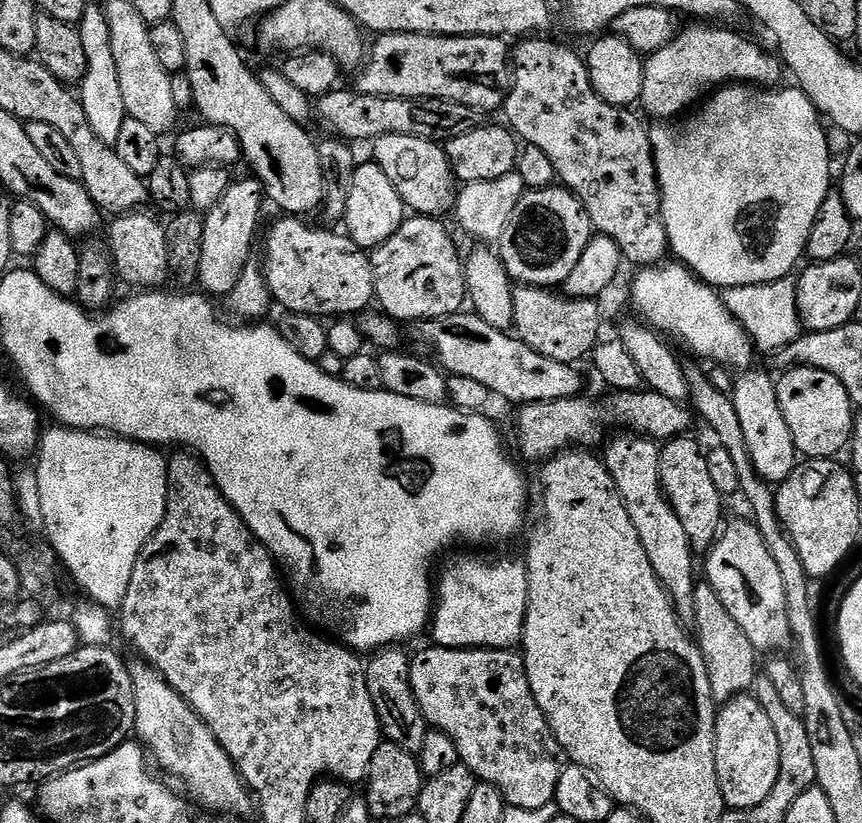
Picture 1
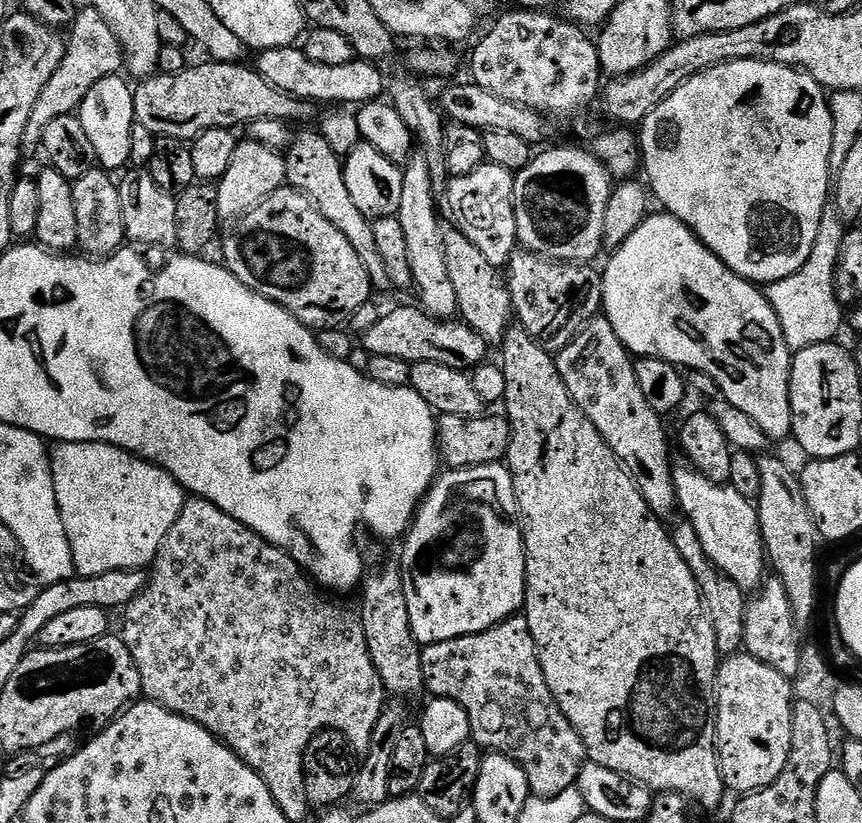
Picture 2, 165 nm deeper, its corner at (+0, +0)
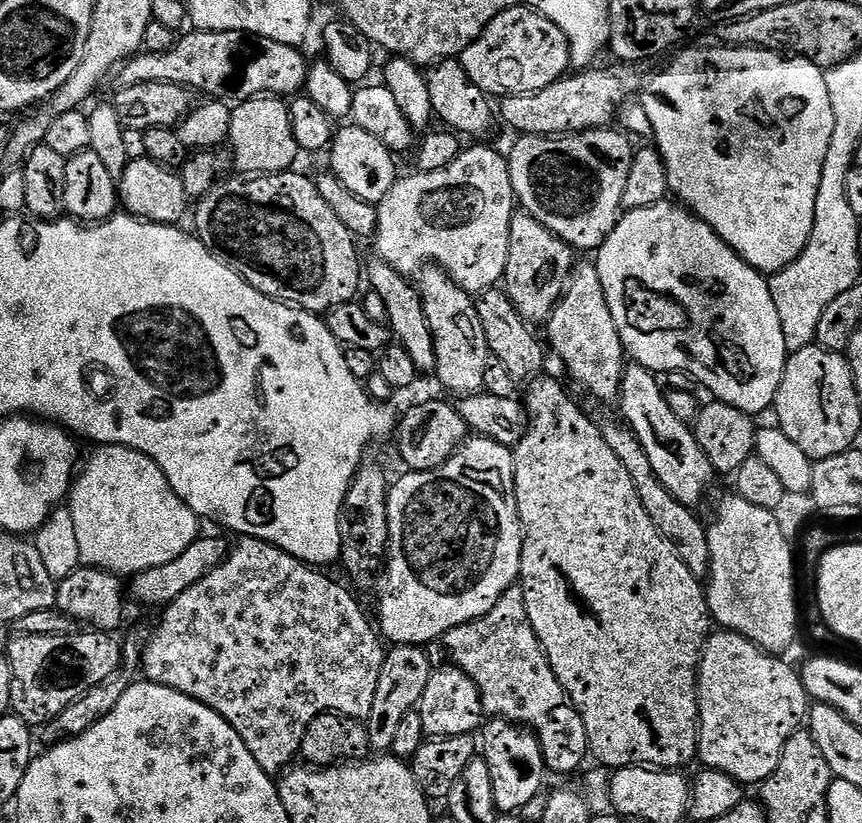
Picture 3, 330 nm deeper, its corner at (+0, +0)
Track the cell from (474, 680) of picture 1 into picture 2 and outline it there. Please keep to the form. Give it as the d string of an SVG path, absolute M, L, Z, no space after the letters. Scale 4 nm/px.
M517 614L508 620L503 620L498 626L494 626L485 632L479 632L477 636L463 636L462 638L454 638L446 642L423 645L420 649L420 657L422 658L422 678L424 679L425 689L429 693L432 691L431 695L433 697L441 696L442 698L450 698L454 702L458 702L458 706L462 706L462 710L466 710L466 718L470 718L472 740L479 744L481 749L488 752L500 752L502 755L510 757L514 762L518 762L518 766L522 766L522 770L526 774L528 791L532 796L554 798L558 794L562 794L562 790L570 790L576 787L576 779L586 762L584 743L574 730L574 726L570 726L566 714L562 714L558 702L554 702L554 694L550 694L550 686L546 686L546 678L542 674L542 666L538 662L536 643L530 634L528 619L523 614Z

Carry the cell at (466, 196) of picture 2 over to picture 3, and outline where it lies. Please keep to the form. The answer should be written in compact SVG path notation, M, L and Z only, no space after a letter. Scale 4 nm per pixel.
M465 147L450 166L433 172L417 171L415 175L397 179L390 194L379 203L375 255L409 278L423 272L426 266L436 265L467 292L479 294L497 287L504 278L510 250L510 222L518 208L507 159L492 148Z

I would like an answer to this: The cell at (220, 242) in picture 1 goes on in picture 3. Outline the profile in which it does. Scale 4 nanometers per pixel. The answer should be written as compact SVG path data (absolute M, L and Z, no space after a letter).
M258 96L255 100L239 101L232 108L228 139L235 171L252 178L287 172L295 165L292 163L296 156L301 155L298 142L294 138L288 104L274 96Z

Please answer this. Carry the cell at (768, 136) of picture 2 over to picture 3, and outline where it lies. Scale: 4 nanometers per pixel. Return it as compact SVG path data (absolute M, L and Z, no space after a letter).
M715 47L688 48L681 56L673 55L672 65L662 69L649 84L647 81L643 85L638 100L644 105L646 115L650 118L652 136L666 162L669 193L673 197L677 196L675 199L692 215L706 221L722 238L722 242L729 244L750 267L761 274L775 274L796 261L806 242L810 242L810 230L814 230L814 201L818 199L818 182L822 182L822 162L826 162L830 134L834 134L834 110L830 110L825 69L809 60L789 58L779 52L767 52L765 48Z

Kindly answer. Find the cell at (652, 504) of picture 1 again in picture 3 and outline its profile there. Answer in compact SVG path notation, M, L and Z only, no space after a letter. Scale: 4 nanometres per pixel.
M580 262L577 263L576 267L572 269L572 278L568 281L568 289L564 291L564 297L562 297L562 299L558 302L558 306L552 312L551 318L546 321L546 329L547 328L549 340L547 340L547 343L550 345L550 348L550 343L552 343L552 348L556 351L557 358L564 363L564 368L568 371L569 378L572 379L582 391L589 392L594 399L601 400L604 404L615 405L620 398L620 387L622 386L622 378L624 377L624 370L626 367L626 353L622 338L618 334L618 326L614 326L614 314L610 314L610 302L606 302L606 290L602 290L602 278L598 274L595 263L588 262L588 264L584 264L584 262Z

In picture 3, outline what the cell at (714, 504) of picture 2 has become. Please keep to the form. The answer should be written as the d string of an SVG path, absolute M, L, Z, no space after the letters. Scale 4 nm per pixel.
M629 363L622 378L618 409L624 415L623 423L632 429L638 442L642 442L642 450L650 457L650 466L654 466L654 474L658 474L662 486L666 486L678 502L696 510L714 479L710 458L706 458L702 446L698 446L695 431L670 411L665 385L656 380L659 380L657 373L646 366Z

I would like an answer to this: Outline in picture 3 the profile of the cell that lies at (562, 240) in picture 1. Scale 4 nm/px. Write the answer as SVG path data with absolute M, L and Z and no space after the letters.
M607 127L559 138L520 136L512 153L507 153L506 156L517 205L538 222L542 222L546 230L581 253L591 253L604 245L622 215L622 193L626 190L626 178L630 175L634 144L631 144L632 140L623 131L612 131L616 130Z

